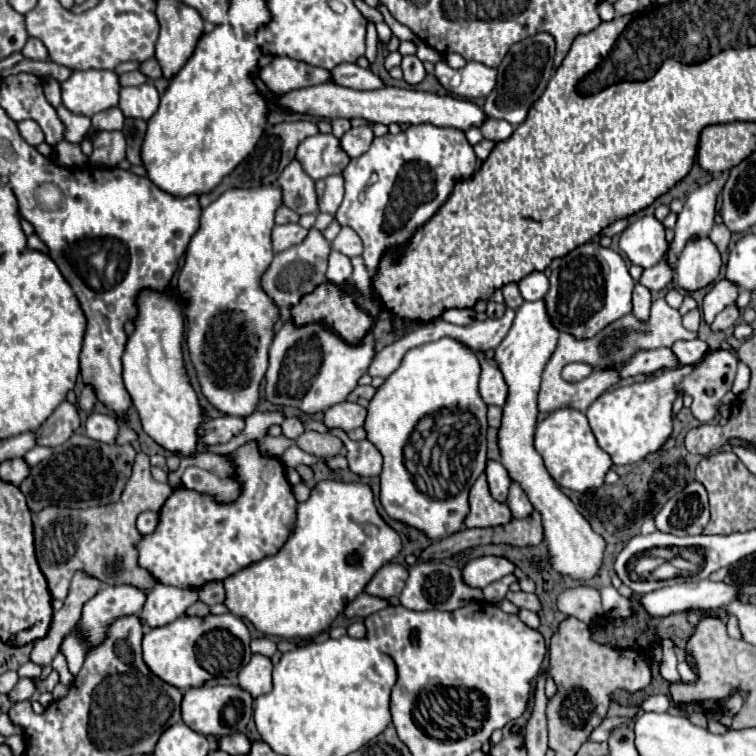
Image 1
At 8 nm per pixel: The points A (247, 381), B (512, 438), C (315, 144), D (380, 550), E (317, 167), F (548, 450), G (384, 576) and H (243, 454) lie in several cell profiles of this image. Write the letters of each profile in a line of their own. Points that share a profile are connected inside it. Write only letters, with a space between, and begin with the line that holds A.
A
B
C E
D
F
G
H

